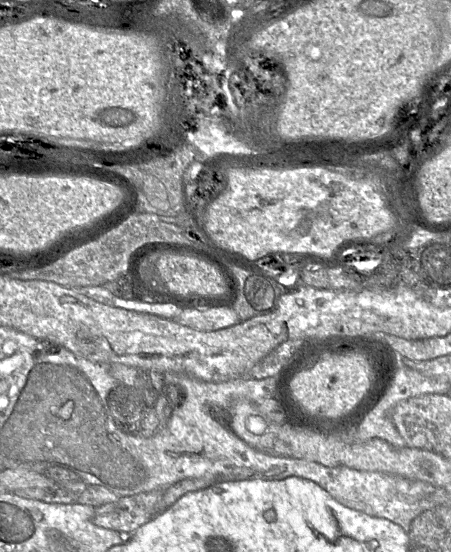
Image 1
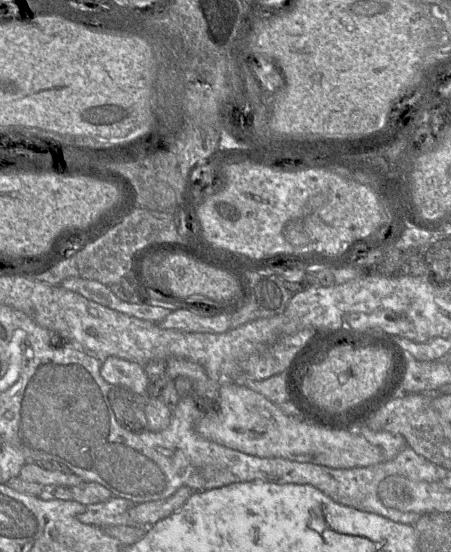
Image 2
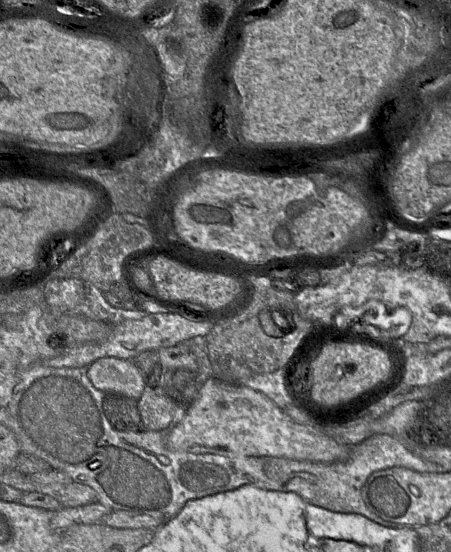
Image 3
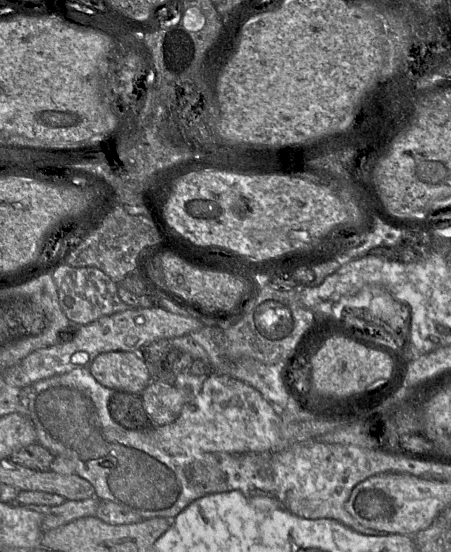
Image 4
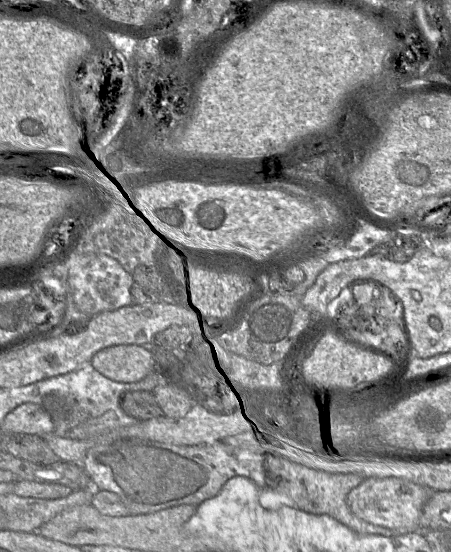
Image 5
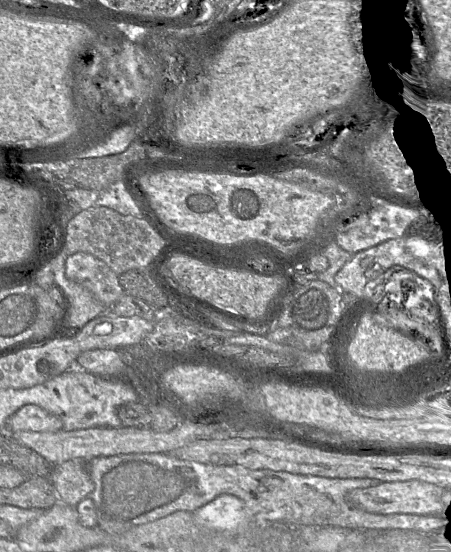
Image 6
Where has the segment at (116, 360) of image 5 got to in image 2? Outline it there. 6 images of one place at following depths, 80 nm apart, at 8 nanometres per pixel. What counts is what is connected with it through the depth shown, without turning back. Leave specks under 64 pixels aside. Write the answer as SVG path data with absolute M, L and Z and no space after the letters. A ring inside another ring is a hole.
M110 356L102 360L100 375L111 385L128 388L136 394L148 394L150 379L142 364Z

